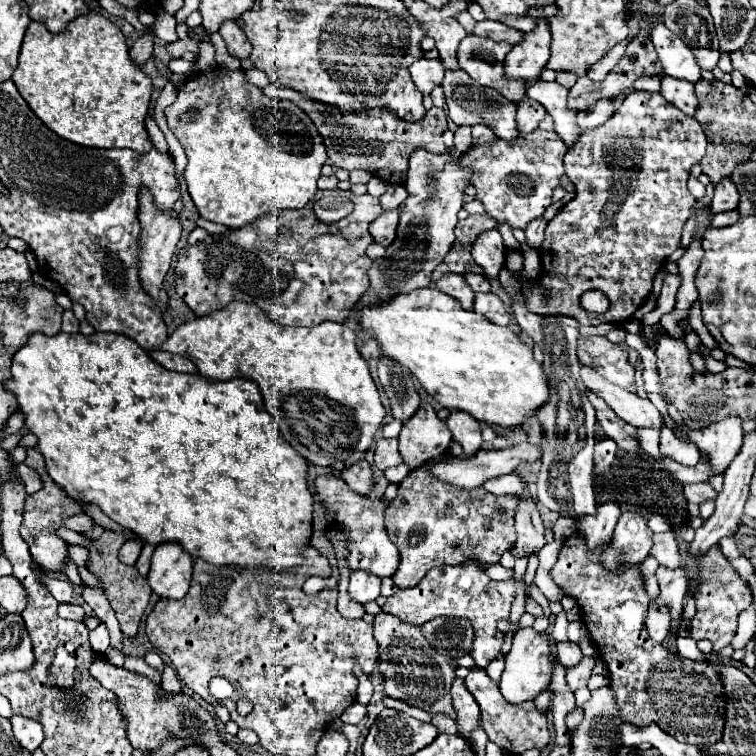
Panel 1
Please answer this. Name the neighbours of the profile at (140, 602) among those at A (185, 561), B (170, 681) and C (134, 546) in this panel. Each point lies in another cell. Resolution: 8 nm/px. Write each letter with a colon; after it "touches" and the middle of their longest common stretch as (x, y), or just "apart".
A: touches (148, 584)
B: apart
C: touches (120, 560)

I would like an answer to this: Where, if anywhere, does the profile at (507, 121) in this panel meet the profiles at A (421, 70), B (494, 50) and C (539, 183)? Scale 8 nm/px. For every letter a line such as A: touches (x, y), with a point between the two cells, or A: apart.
A: touches (443, 76)
B: touches (487, 86)
C: touches (509, 140)

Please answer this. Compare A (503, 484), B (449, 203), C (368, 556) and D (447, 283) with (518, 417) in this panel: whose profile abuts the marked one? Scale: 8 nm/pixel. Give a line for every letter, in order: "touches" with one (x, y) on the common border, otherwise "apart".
A: apart
B: touches (404, 293)
C: apart
D: touches (451, 297)

